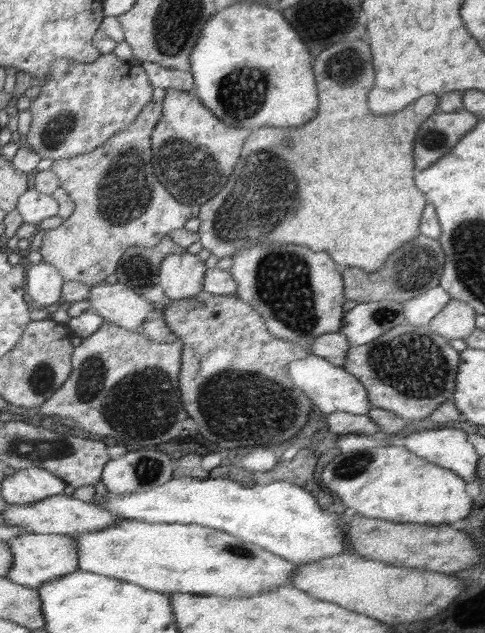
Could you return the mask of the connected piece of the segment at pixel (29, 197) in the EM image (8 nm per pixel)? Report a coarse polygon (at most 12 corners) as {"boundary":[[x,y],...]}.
{"boundary":[[32,188],[16,209],[24,223],[38,226],[58,214],[53,195]]}

